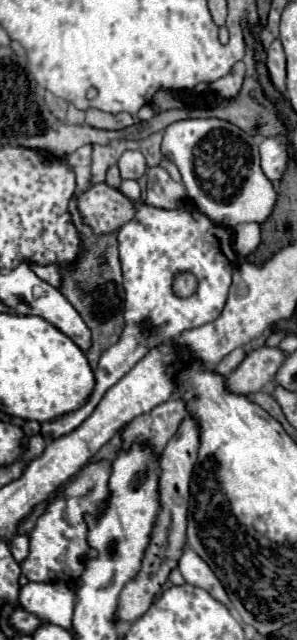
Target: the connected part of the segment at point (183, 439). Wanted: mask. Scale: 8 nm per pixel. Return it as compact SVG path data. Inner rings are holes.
M187 415L177 433L171 437L167 447L163 449L161 457L161 481L159 481L159 491L161 491L161 511L157 515L155 529L151 533L151 543L145 551L141 571L135 575L133 581L129 581L121 593L121 603L117 611L119 621L135 621L139 619L153 603L153 597L161 593L161 587L165 585L169 573L173 567L177 567L183 545L187 543L185 531L187 531L187 501L189 501L189 479L193 465L197 461L197 449L199 449L199 423L195 417Z

